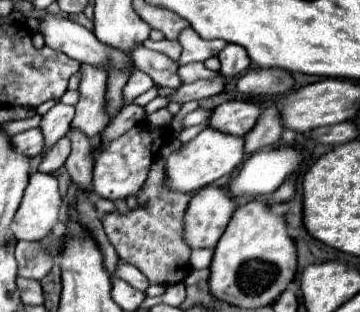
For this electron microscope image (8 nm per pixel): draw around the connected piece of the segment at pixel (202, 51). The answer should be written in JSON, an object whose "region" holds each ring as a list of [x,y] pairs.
{"region":[[[187,28],[179,36],[179,44],[183,46],[183,54],[181,54],[183,64],[205,62],[207,58],[217,56],[225,48],[225,40],[205,40],[197,32],[193,32],[193,28]]]}

